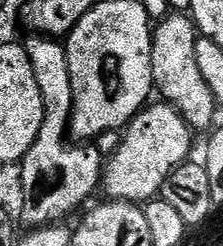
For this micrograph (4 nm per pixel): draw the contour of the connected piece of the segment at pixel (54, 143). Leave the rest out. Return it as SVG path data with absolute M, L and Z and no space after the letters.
M49 37L30 38L34 39L25 40L24 46L28 61L32 61L32 73L36 73L40 97L44 97L44 121L40 133L36 133L36 141L32 141L32 149L28 149L20 164L24 189L24 209L20 219L27 223L27 228L37 229L66 221L94 190L99 190L104 174L104 156L94 145L66 143L74 94L65 46Z

